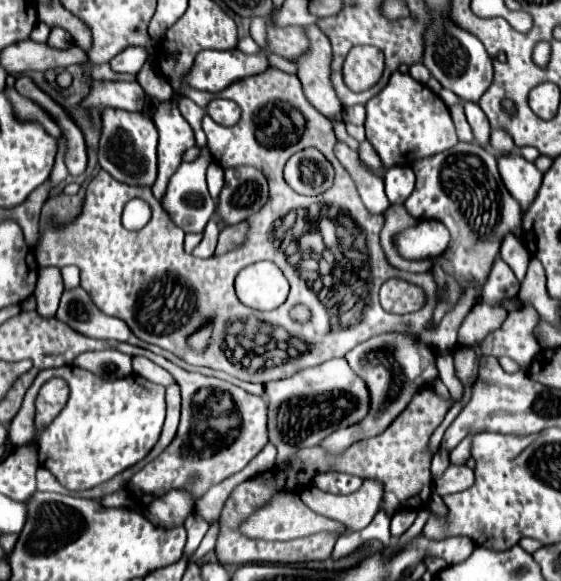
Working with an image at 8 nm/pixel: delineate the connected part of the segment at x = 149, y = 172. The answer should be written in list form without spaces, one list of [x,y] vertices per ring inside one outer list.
[[[105,108],[101,114],[103,134],[99,144],[99,164],[115,180],[129,186],[153,186],[157,178],[157,128],[151,116]]]

